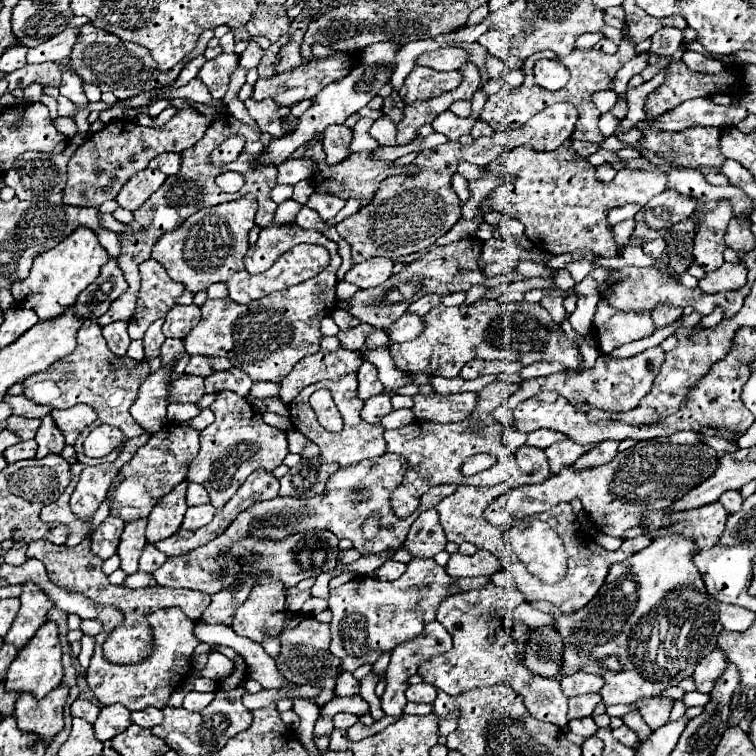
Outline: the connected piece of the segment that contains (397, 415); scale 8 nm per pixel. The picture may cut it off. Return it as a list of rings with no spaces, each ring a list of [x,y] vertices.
[[[402,408],[402,410],[396,410],[396,412],[390,412],[380,424],[386,428],[386,430],[398,430],[402,426],[408,426],[416,420],[414,416],[414,410],[412,408]]]

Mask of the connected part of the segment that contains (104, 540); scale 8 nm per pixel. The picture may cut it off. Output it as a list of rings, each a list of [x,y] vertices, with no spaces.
[[[108,516],[102,526],[92,534],[92,552],[102,560],[116,554],[116,546],[120,542],[120,534],[124,530],[124,522],[120,518]]]

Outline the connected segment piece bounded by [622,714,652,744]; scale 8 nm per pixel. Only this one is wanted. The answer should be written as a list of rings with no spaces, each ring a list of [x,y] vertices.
[[[626,714],[622,720],[624,720],[624,724],[626,724],[628,728],[632,728],[632,730],[636,732],[638,744],[642,744],[642,742],[646,742],[646,740],[650,738],[652,730],[648,728],[648,724],[644,722],[644,718],[642,718],[640,714]]]

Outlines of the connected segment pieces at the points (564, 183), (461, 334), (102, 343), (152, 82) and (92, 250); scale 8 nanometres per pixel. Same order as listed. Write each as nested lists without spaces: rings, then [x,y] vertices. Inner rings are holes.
[[[566,140],[560,148],[556,148],[552,152],[536,152],[536,150],[520,146],[520,148],[514,148],[514,150],[506,152],[506,154],[514,154],[516,158],[502,158],[502,154],[500,154],[500,158],[490,162],[488,166],[490,166],[490,170],[496,170],[500,174],[514,174],[516,182],[514,184],[504,184],[504,186],[496,188],[492,194],[488,194],[488,204],[490,204],[490,208],[496,208],[504,216],[512,216],[518,222],[522,222],[526,226],[528,240],[538,250],[550,252],[554,256],[556,254],[572,254],[576,250],[588,250],[596,256],[616,256],[618,254],[616,242],[612,240],[612,230],[606,222],[608,210],[612,206],[622,206],[622,204],[628,204],[628,202],[644,206],[650,198],[654,198],[656,194],[660,194],[666,188],[666,174],[658,168],[642,170],[642,172],[622,168],[622,170],[618,170],[618,174],[612,182],[604,184],[604,182],[594,178],[596,168],[572,150],[570,140]]]
[[[480,300],[470,306],[438,304],[424,316],[424,322],[426,330],[418,338],[390,346],[396,368],[404,372],[456,378],[460,368],[470,360],[506,358],[522,362],[524,366],[532,362],[558,362],[564,364],[566,370],[576,370],[582,364],[578,348],[552,320],[548,310],[526,300],[518,304],[500,304],[496,300]]]
[[[86,320],[78,334],[78,346],[76,350],[54,362],[48,370],[44,372],[36,372],[32,376],[28,376],[22,386],[24,386],[24,396],[30,398],[32,402],[36,404],[46,404],[46,406],[52,406],[52,408],[70,408],[74,406],[76,402],[84,402],[84,404],[90,404],[92,408],[96,408],[98,412],[98,420],[95,420],[90,427],[84,429],[74,444],[76,448],[76,456],[82,464],[102,464],[102,462],[114,462],[120,454],[120,450],[112,450],[108,456],[102,456],[102,458],[88,458],[84,454],[84,448],[82,448],[82,442],[94,428],[102,426],[102,424],[108,424],[108,426],[118,426],[122,432],[124,432],[124,438],[136,438],[140,436],[144,430],[134,422],[134,418],[130,416],[128,408],[132,406],[132,402],[136,400],[136,394],[138,394],[138,386],[144,382],[144,378],[148,376],[148,362],[142,360],[142,362],[134,362],[130,358],[118,358],[114,356],[108,346],[106,346],[106,340],[102,336],[102,330],[100,326],[94,322],[94,320]]]
[[[92,24],[80,26],[76,44],[70,54],[70,64],[86,84],[96,84],[102,92],[112,92],[118,100],[124,100],[128,96],[136,96],[140,92],[170,84],[178,78],[180,70],[184,68],[184,66],[176,64],[166,74],[158,74],[156,62],[152,60],[152,56],[148,54],[146,48],[142,48],[140,44],[122,42],[120,38],[116,38],[104,30],[98,30]]]
[[[78,228],[66,240],[62,240],[56,248],[42,252],[34,258],[30,276],[26,280],[12,284],[12,296],[18,306],[32,308],[38,314],[40,322],[56,318],[66,306],[76,302],[78,294],[88,284],[92,284],[98,278],[100,268],[108,262],[108,258],[110,256],[100,246],[96,232],[90,228]]]

